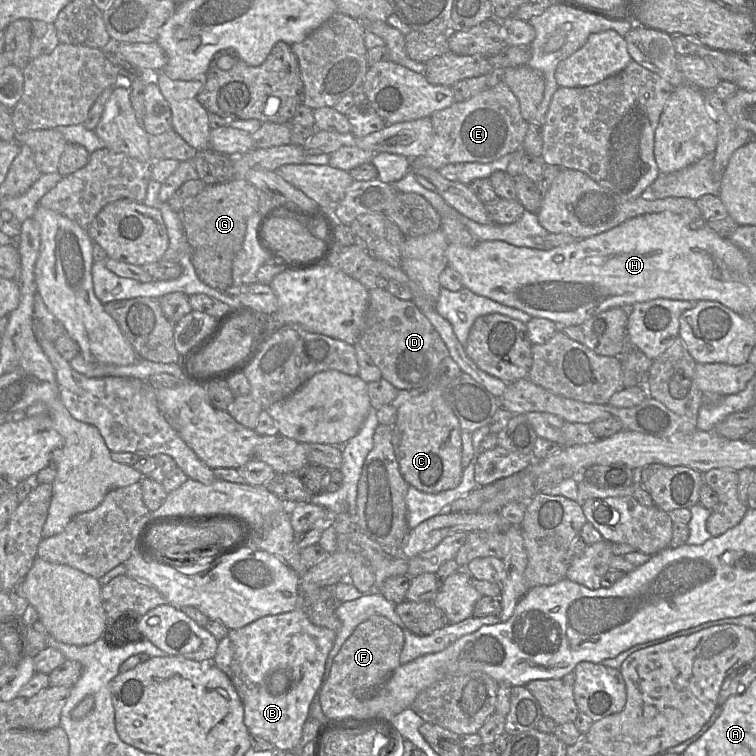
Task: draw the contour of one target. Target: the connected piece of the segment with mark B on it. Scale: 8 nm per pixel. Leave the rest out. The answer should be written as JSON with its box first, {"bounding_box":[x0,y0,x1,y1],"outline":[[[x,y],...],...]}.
{"bounding_box":[213,607,336,751],"outline":[[[298,607],[291,612],[283,614],[265,616],[242,628],[228,631],[227,635],[218,642],[218,647],[213,657],[213,663],[228,676],[233,686],[235,687],[243,704],[243,721],[249,733],[263,738],[264,740],[272,743],[275,748],[282,751],[291,751],[299,744],[299,741],[302,737],[303,726],[309,718],[310,704],[323,684],[326,660],[329,652],[334,646],[335,639],[336,632],[313,624],[309,620],[303,607]]]}

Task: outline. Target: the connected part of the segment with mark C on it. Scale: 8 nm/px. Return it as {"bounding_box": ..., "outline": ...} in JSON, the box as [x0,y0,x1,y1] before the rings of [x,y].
{"bounding_box":[391,388,461,494],"outline":[[[438,388],[399,390],[391,402],[397,410],[392,445],[404,480],[419,491],[436,494],[454,489],[461,481],[461,426]]]}

